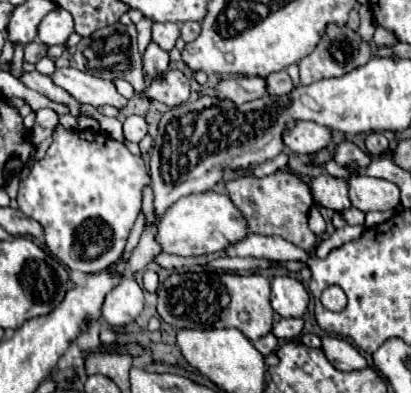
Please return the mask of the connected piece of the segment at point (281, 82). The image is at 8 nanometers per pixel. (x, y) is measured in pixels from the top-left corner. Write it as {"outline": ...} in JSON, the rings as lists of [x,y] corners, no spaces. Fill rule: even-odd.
{"outline":[[[280,70],[280,72],[274,72],[272,76],[268,76],[268,92],[270,94],[282,96],[282,94],[288,94],[292,88],[294,88],[294,84],[286,70]]]}

